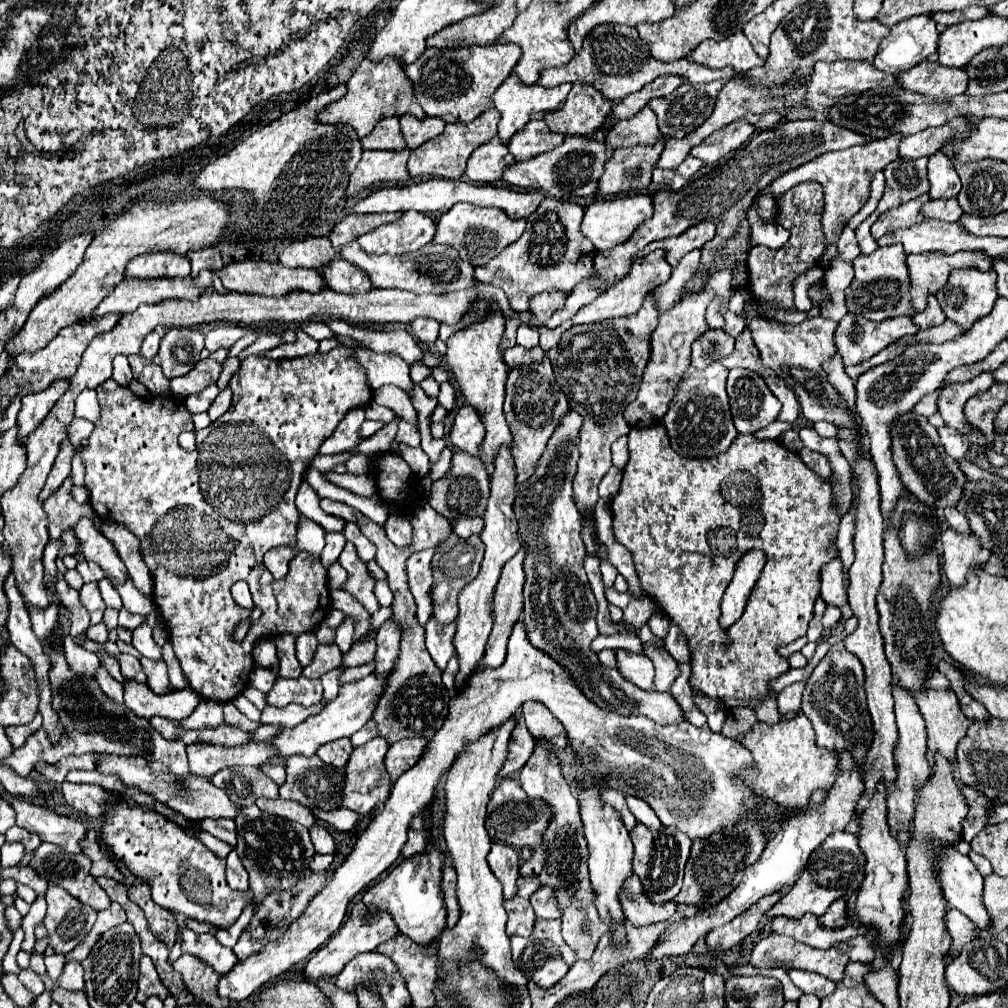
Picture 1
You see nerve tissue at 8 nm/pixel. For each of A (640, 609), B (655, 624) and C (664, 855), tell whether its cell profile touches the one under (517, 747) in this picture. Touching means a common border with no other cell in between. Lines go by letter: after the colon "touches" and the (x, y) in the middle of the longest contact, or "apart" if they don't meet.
A: apart
B: apart
C: apart

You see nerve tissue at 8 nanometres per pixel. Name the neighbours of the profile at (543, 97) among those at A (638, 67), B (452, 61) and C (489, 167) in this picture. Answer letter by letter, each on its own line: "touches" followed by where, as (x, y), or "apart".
A: touches (555, 85)
B: touches (498, 87)
C: touches (501, 139)

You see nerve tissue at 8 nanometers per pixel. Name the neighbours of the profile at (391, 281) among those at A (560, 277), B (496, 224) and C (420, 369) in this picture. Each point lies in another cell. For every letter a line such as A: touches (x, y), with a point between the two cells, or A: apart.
A: touches (473, 274)
B: touches (455, 250)
C: apart

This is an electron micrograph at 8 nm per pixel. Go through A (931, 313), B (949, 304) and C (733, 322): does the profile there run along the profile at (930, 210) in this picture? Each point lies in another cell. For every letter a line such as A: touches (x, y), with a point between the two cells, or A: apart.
A: apart
B: apart
C: apart

